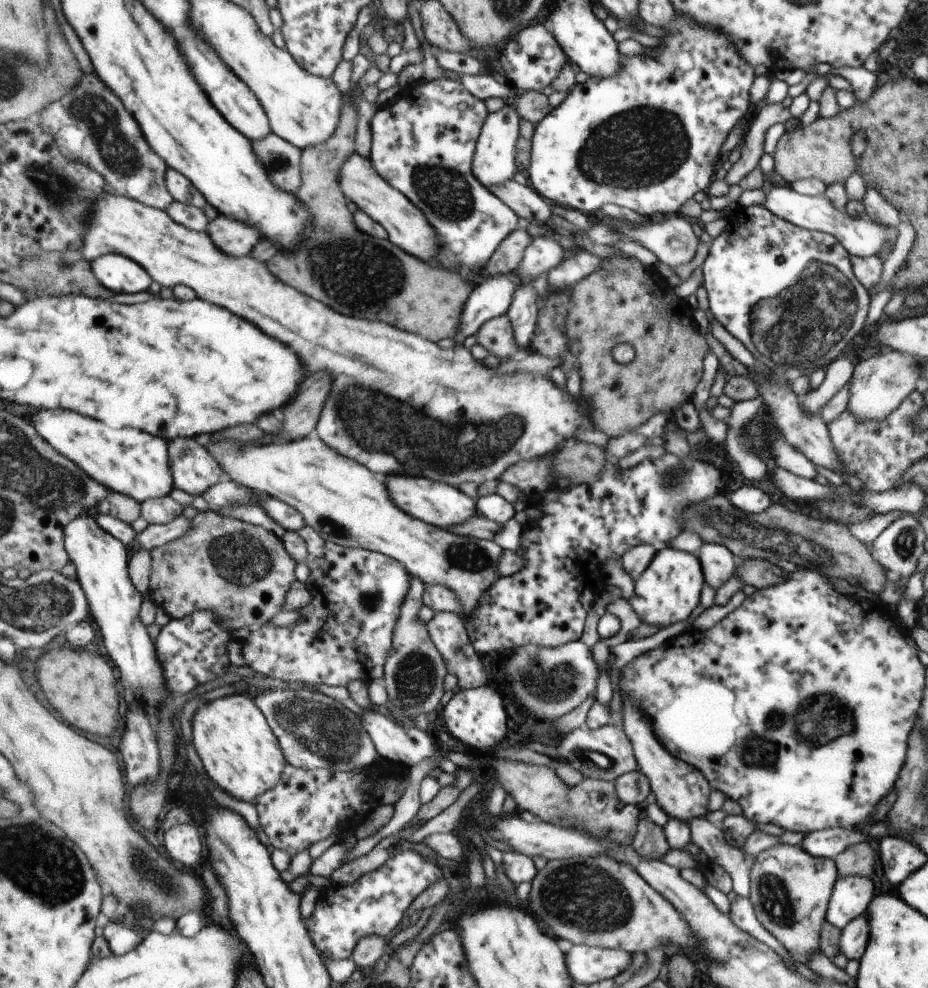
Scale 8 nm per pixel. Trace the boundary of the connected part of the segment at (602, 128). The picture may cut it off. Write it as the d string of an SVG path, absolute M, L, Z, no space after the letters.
M673 12L673 20L671 20L671 24L669 26L665 26L666 35L660 39L660 43L653 48L644 48L643 56L634 56L627 57L622 59L621 68L619 68L619 72L615 74L615 76L611 76L611 78L593 78L593 76L588 77L583 84L575 84L569 92L567 92L567 97L557 108L553 108L550 112L537 124L534 126L534 132L532 135L532 140L530 143L530 162L527 171L525 172L525 176L527 180L529 180L530 188L543 199L547 201L547 203L552 203L553 205L558 205L567 209L577 210L582 214L593 217L600 207L607 203L615 204L619 207L627 208L632 212L635 212L637 215L647 214L647 219L649 219L649 214L667 214L673 215L677 214L677 210L679 210L679 206L685 202L685 200L689 200L693 194L697 192L701 192L701 190L705 190L707 186L709 186L709 182L711 182L711 176L713 176L713 156L715 156L715 160L717 160L717 152L719 152L719 146L723 144L723 140L725 140L725 136L727 136L727 132L735 126L735 122L739 122L739 118L745 114L745 110L747 110L747 106L749 106L749 96L747 96L747 90L749 90L749 84L751 84L751 80L753 80L753 66L751 64L747 64L745 60L743 60L743 56L739 56L739 52L735 50L735 44L727 38L727 36L723 36L717 28L711 28L711 26L701 26L701 24L695 24L693 20L689 20L687 16L681 16L681 14L677 14L677 12Z

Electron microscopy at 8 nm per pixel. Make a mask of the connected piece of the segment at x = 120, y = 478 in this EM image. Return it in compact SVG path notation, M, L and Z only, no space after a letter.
M39 410L31 422L37 433L57 452L74 461L112 492L131 496L142 504L168 496L175 488L168 456L169 441L165 438L157 438L135 428L111 430L99 420L71 410Z

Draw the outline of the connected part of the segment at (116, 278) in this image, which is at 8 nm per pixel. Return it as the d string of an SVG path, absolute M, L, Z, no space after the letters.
M110 253L91 260L95 277L115 294L141 293L151 286L151 276L127 256Z

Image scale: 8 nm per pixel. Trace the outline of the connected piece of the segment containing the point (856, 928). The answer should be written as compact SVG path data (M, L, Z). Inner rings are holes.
M865 915L857 916L842 930L839 936L838 948L847 961L859 961L865 954L866 944L869 942L870 928Z

